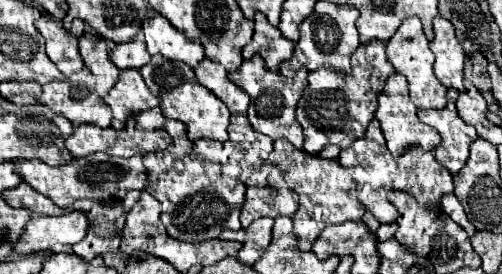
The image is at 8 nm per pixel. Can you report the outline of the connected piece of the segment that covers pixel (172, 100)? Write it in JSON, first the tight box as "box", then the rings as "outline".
{"box":[140,54,228,142],"outline":[[[160,54],[152,56],[152,60],[140,68],[140,74],[146,86],[160,98],[160,110],[166,118],[180,120],[188,130],[188,140],[212,138],[224,142],[228,138],[228,108],[204,86],[200,86],[192,74],[192,68],[178,60],[160,58]]]}

